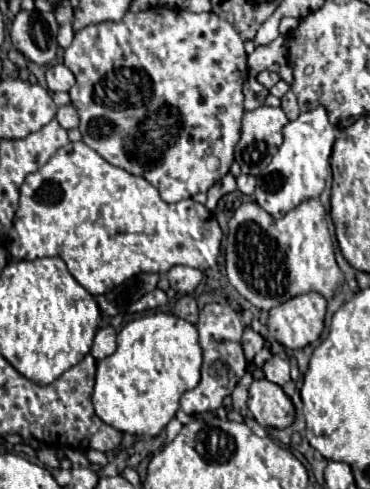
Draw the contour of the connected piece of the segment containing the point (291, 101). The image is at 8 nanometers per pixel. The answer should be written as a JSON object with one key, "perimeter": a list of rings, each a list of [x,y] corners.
{"perimeter":[[[288,90],[282,98],[282,110],[286,112],[288,120],[296,120],[300,116],[300,108],[298,108],[298,100],[296,100],[296,94],[292,90]]]}

